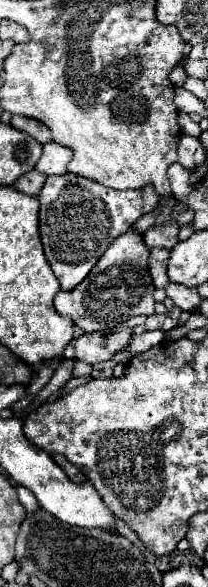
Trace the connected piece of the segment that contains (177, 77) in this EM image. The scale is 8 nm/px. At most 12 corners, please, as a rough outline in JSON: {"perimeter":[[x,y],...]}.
{"perimeter":[[185,59],[173,67],[169,81],[173,85],[183,85],[185,75]]}

